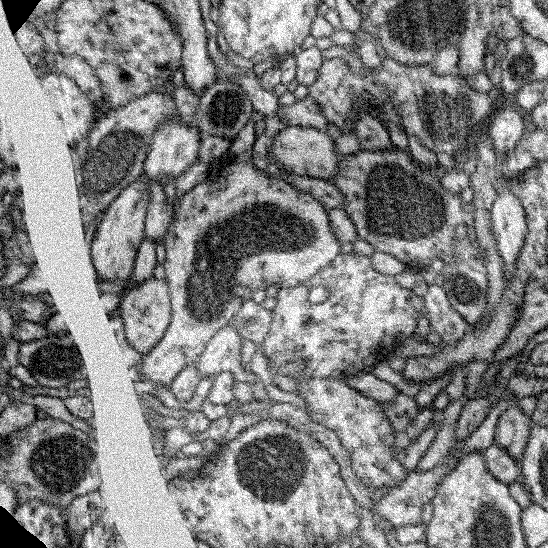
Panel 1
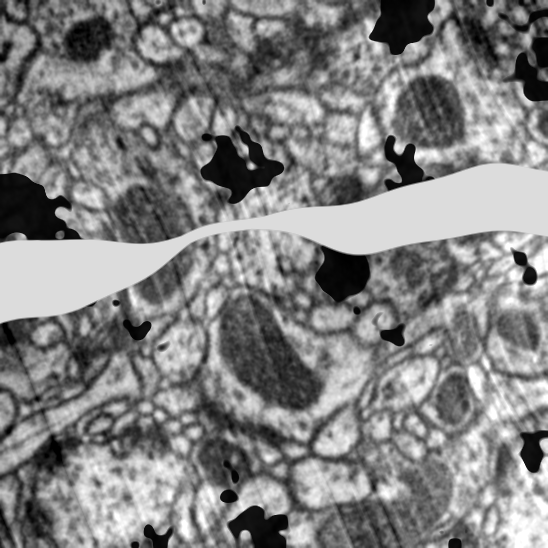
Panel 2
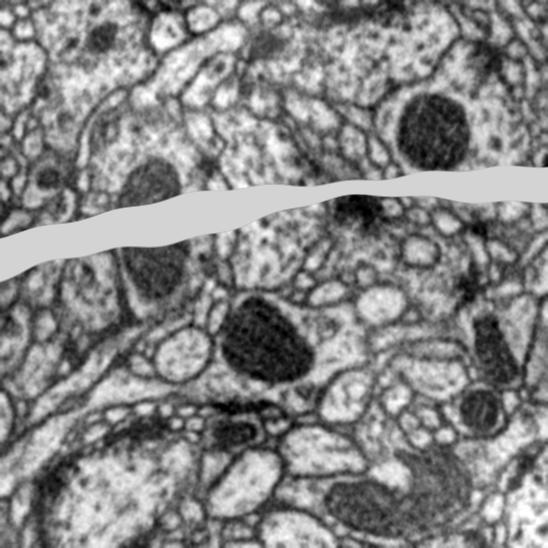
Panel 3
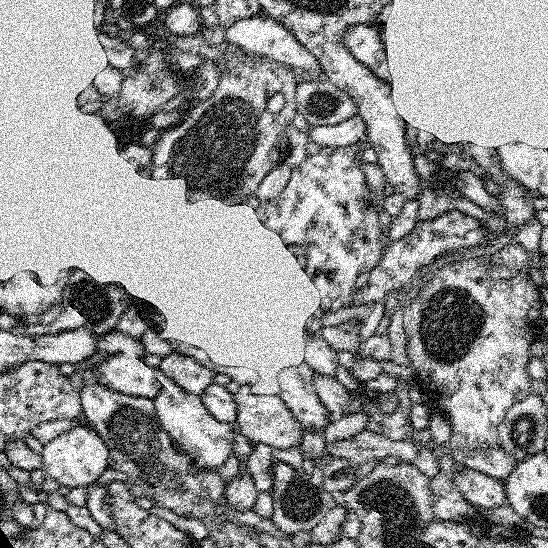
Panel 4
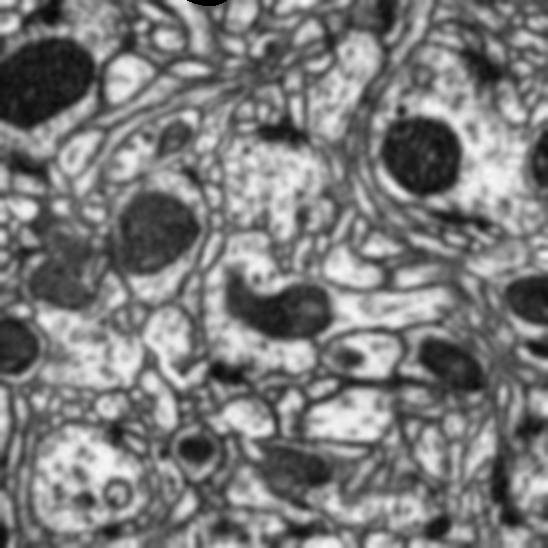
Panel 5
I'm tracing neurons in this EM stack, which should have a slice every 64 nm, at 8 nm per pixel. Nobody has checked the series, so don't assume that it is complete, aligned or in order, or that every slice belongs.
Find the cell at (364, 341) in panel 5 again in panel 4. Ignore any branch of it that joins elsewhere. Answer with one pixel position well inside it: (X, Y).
(264, 418)

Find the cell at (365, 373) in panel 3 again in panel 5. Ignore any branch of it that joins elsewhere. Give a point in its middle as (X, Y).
(293, 401)

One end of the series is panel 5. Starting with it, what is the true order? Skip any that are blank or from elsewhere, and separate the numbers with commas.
5, 1, 4, 2, 3

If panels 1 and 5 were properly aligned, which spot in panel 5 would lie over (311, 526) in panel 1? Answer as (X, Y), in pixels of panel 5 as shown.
(457, 79)

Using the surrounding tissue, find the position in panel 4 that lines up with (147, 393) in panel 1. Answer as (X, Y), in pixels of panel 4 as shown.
(338, 442)

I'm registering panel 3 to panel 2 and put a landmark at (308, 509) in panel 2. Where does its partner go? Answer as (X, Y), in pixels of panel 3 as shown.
(303, 473)

